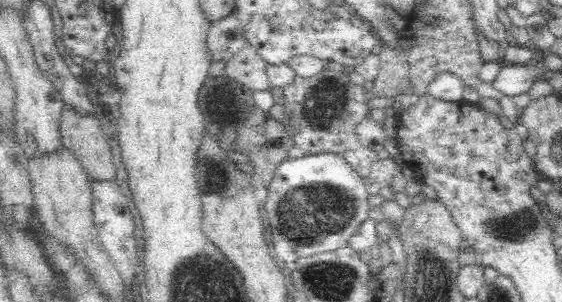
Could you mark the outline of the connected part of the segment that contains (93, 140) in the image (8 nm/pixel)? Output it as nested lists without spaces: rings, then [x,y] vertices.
[[[64,107],[60,125],[62,141],[68,153],[73,159],[81,164],[81,168],[88,176],[91,183],[116,182],[116,168],[114,167],[112,155],[110,155],[110,141],[99,122],[94,117],[80,117],[77,113]]]

